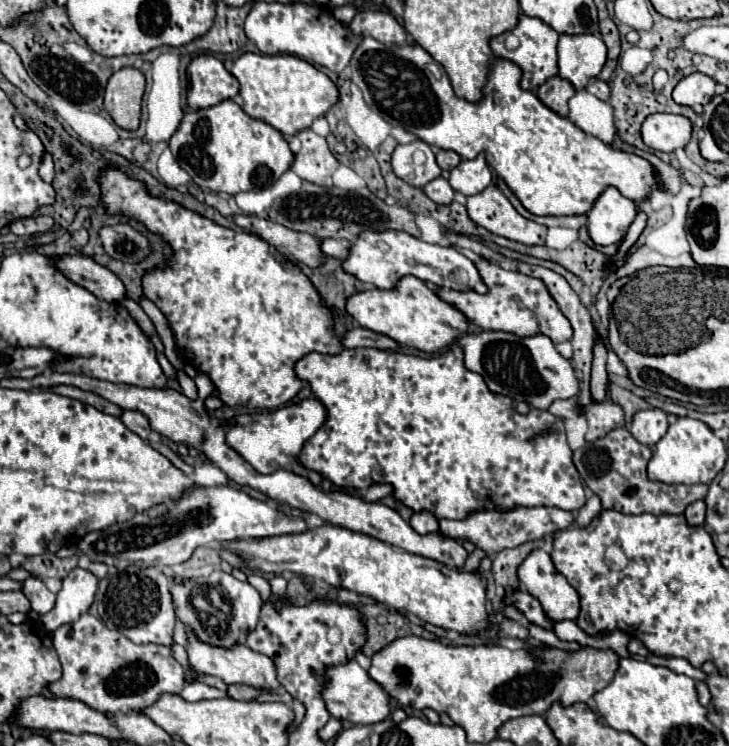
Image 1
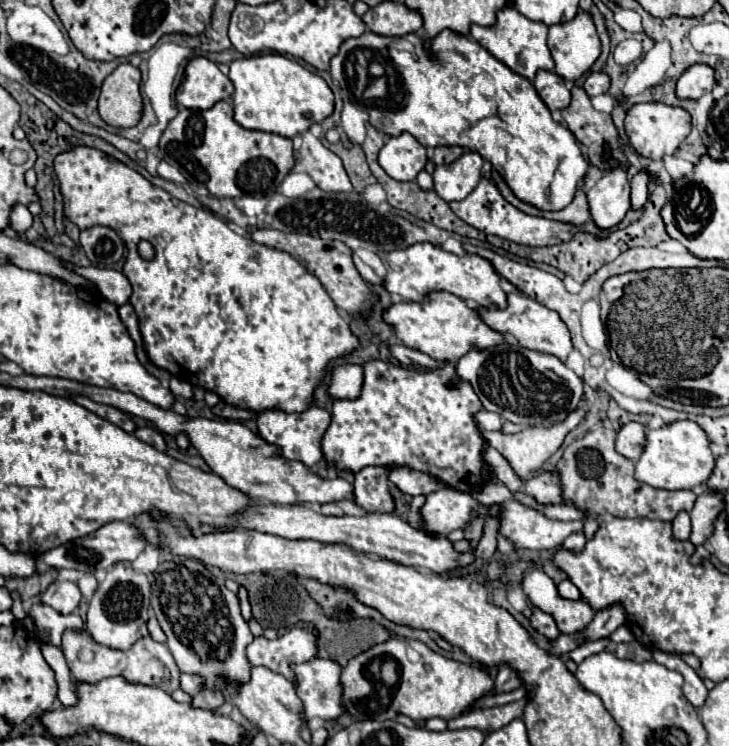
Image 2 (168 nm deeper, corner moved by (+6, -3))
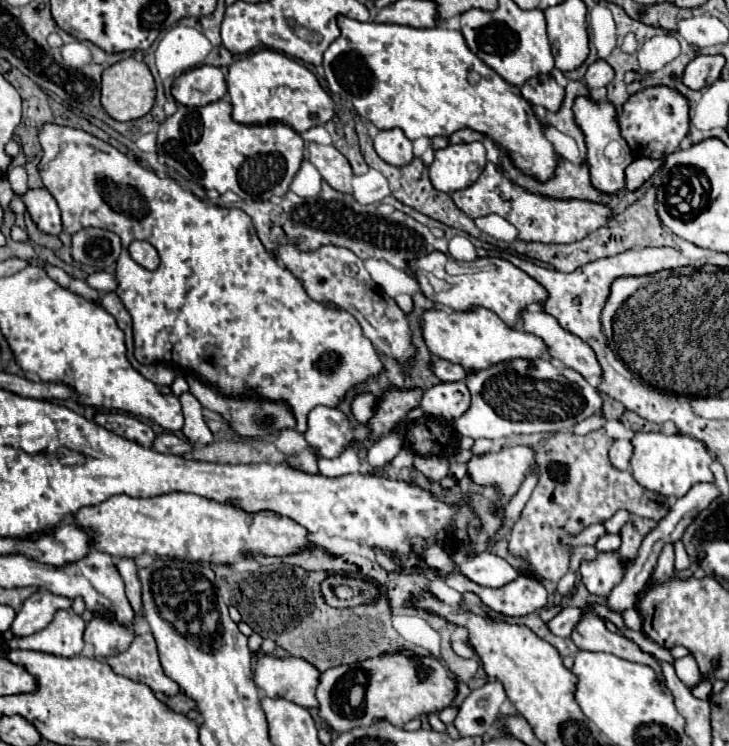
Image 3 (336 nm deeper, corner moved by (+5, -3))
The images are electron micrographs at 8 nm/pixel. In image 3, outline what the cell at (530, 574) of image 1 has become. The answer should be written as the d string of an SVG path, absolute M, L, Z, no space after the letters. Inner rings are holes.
M585 611L581 615L579 623L575 625L575 631L571 633L571 641L583 651L605 651L605 653L613 653L617 657L623 657L635 663L645 663L653 667L657 675L661 677L659 661L653 655L643 653L633 641L625 639L623 635L607 631L605 623L595 613Z

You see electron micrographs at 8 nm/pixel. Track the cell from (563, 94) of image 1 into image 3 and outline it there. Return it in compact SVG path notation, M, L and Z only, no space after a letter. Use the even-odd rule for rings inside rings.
M553 75L533 77L521 87L521 93L527 101L533 105L543 105L547 111L559 111L565 99L565 89L555 81Z

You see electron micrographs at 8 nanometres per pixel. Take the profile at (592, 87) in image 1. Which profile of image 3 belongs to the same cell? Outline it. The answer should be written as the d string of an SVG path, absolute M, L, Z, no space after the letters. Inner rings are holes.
M599 59L595 61L593 65L587 67L587 73L585 73L585 85L589 89L597 89L597 87L607 87L611 81L613 81L613 69L607 61Z

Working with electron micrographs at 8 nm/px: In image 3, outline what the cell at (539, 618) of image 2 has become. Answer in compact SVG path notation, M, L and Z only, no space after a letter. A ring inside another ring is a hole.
M565 607L561 609L551 621L547 621L547 627L553 635L559 635L559 637L569 637L573 627L575 627L575 621L579 621L579 615L585 611L587 607L583 609L573 609L573 607Z

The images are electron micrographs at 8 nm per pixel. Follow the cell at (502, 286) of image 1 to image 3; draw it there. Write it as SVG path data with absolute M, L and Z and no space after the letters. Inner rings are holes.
M523 311L521 321L523 321L523 331L533 333L545 341L549 357L561 361L565 367L575 369L585 379L589 379L593 375L595 377L601 375L599 363L597 363L591 347L587 343L583 343L579 337L567 333L553 315L545 313L545 311L541 311L541 313Z

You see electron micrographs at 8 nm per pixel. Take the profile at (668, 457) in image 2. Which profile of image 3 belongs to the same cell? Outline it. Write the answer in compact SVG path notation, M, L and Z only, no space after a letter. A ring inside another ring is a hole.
M637 433L631 439L635 451L631 457L631 471L639 485L663 493L667 497L683 497L695 483L713 481L713 473L709 469L711 455L707 445L691 435L663 435L663 433Z

